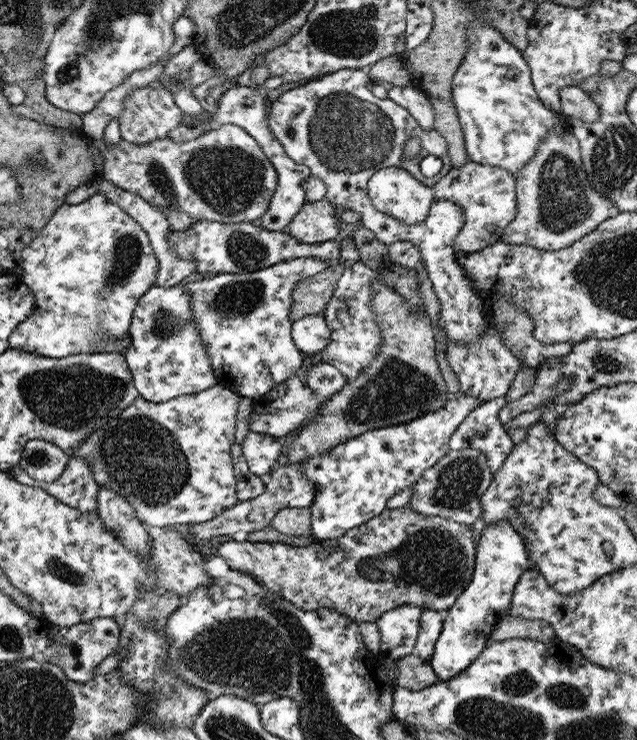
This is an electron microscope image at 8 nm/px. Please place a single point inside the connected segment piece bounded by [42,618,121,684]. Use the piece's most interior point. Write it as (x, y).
(86, 644)

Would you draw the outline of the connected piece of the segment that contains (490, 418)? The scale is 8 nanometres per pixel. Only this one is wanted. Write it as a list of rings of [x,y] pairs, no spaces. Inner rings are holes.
[[[502,396],[477,406],[458,425],[449,438],[450,450],[477,448],[488,458],[489,469],[493,474],[502,467],[514,443],[504,426],[498,420],[498,413],[508,402]]]

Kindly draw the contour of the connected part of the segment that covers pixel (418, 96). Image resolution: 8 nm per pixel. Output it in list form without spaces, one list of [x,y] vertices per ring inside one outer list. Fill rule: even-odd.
[[[388,86],[387,98],[405,108],[425,130],[435,129],[435,112],[430,99],[413,86]]]

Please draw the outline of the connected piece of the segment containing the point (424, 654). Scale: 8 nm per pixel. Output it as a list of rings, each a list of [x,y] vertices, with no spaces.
[[[426,609],[421,612],[419,631],[414,654],[424,660],[432,660],[434,645],[443,627],[442,616],[437,610]]]

